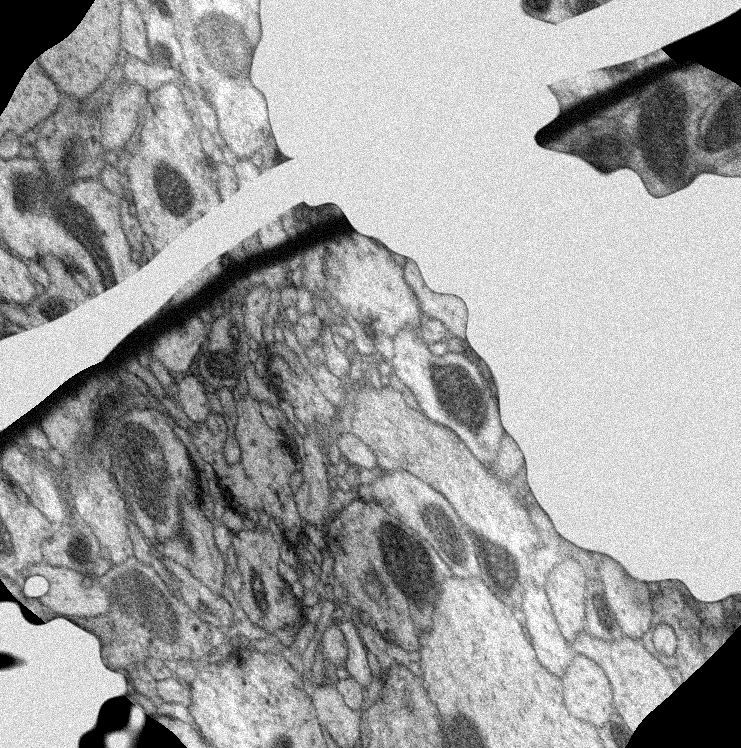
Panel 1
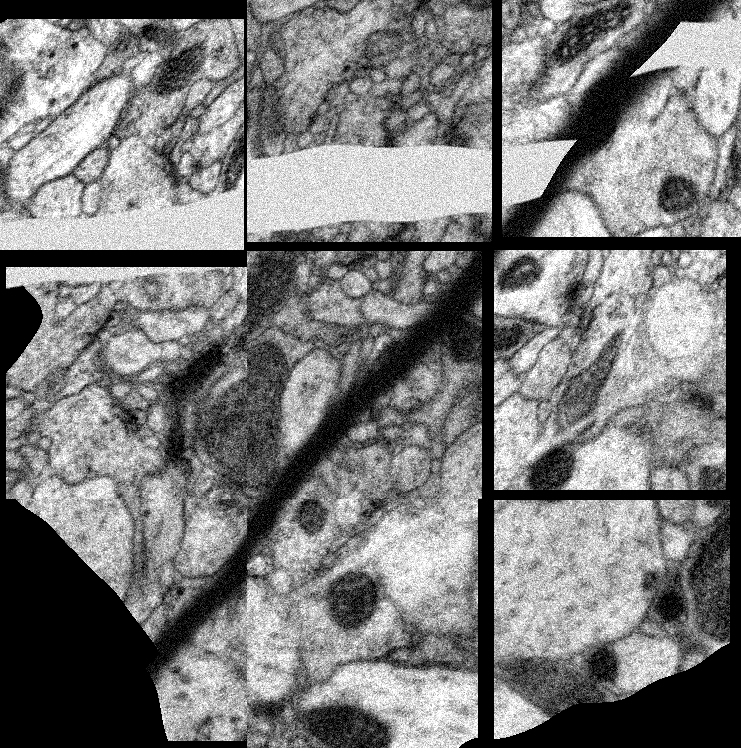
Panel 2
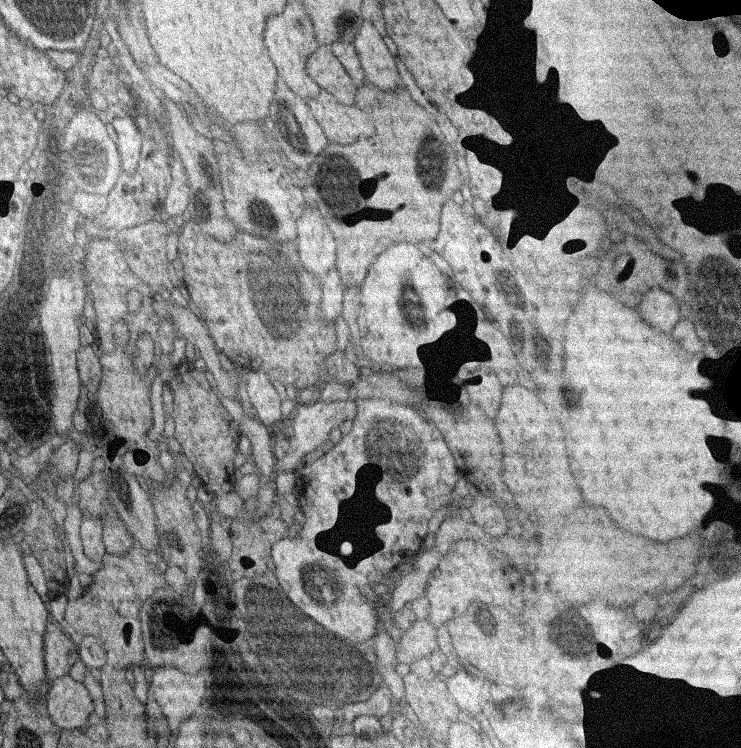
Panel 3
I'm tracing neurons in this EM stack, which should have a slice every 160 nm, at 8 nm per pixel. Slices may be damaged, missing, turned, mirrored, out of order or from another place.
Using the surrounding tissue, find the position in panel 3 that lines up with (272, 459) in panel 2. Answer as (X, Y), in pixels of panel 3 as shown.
(344, 645)

